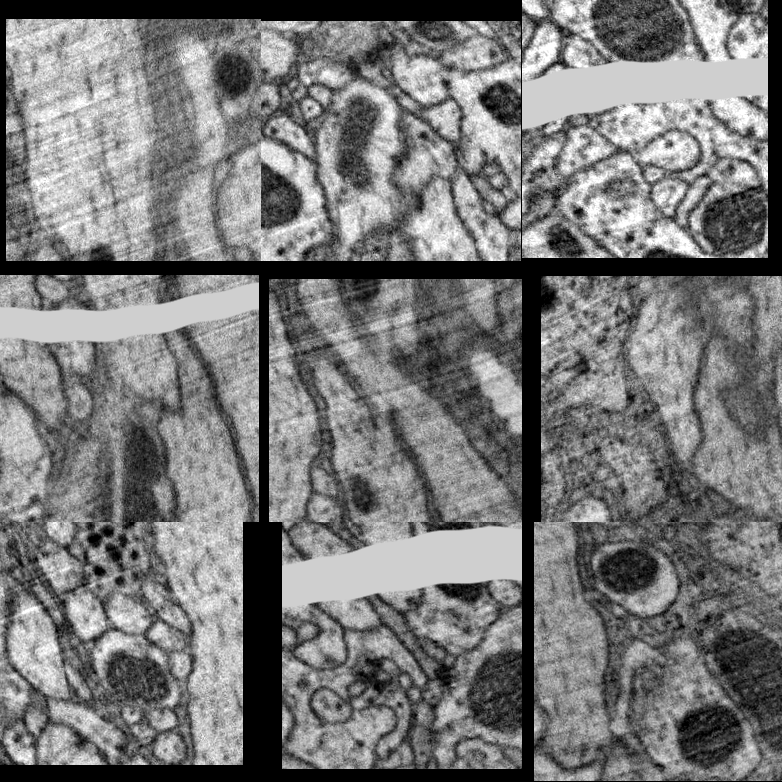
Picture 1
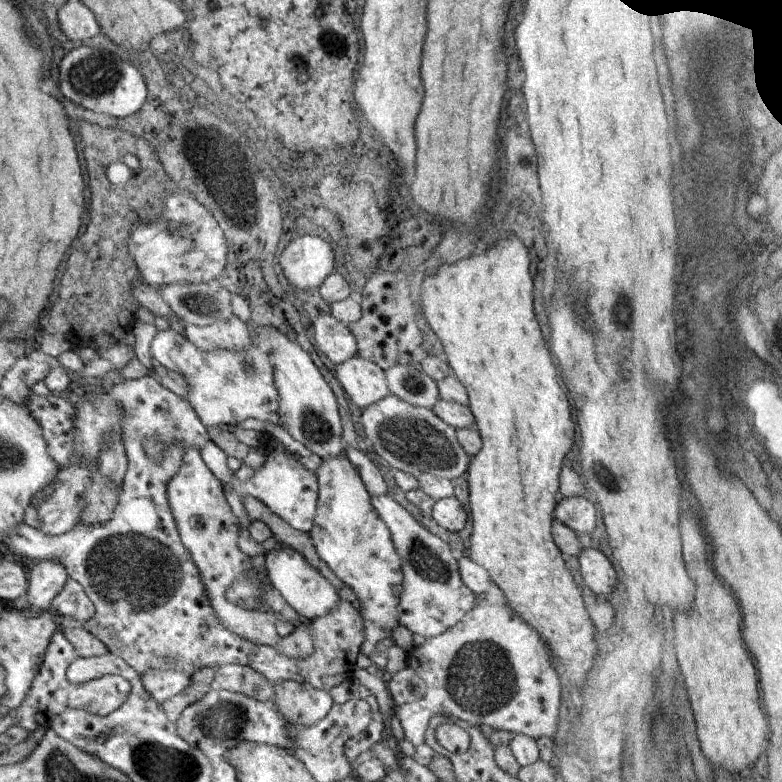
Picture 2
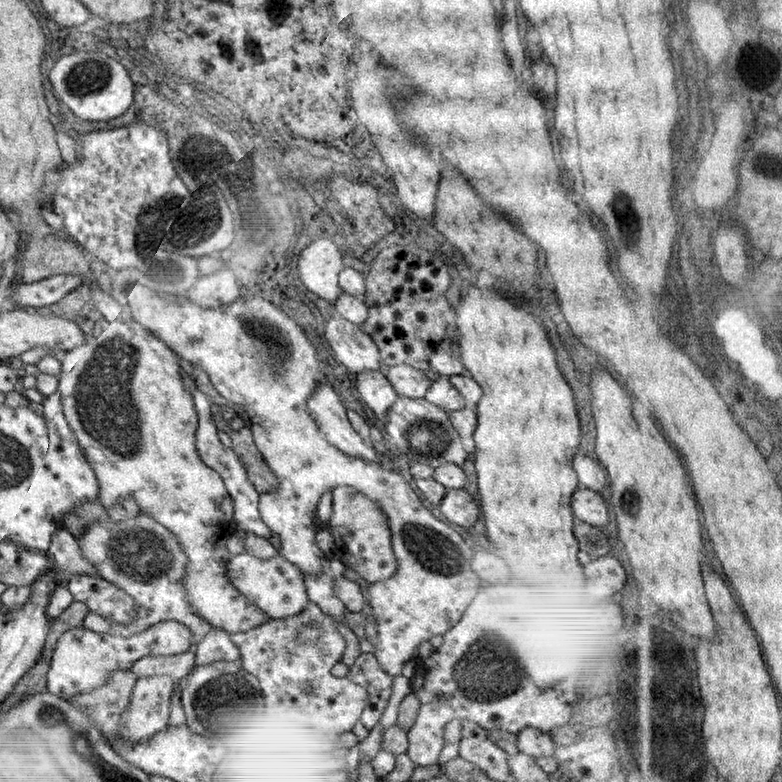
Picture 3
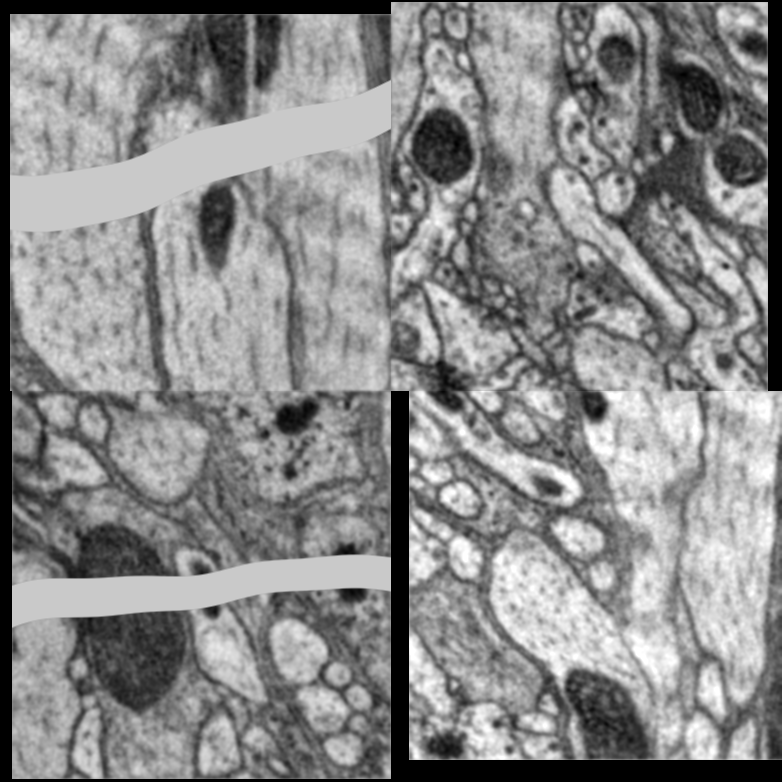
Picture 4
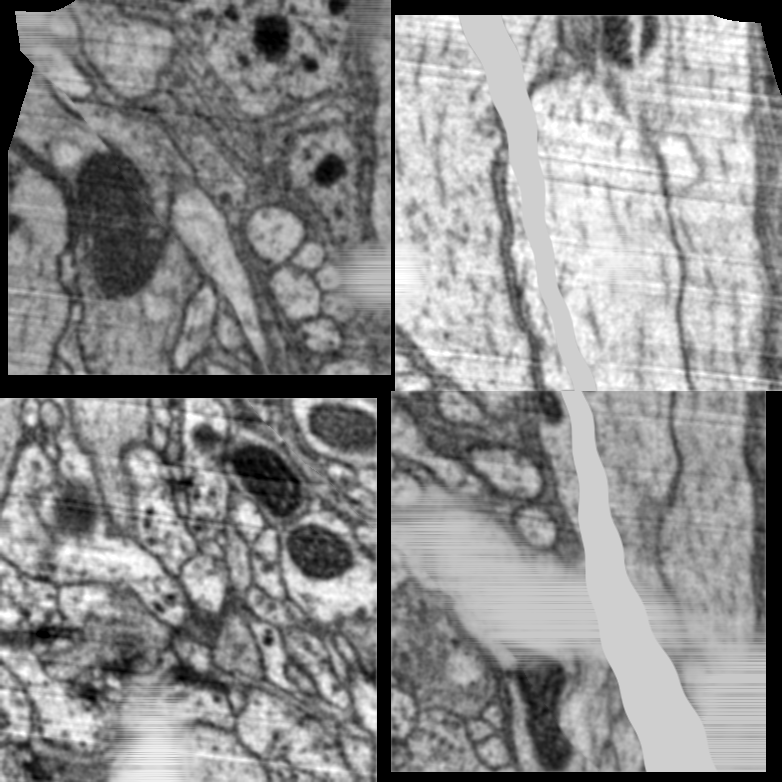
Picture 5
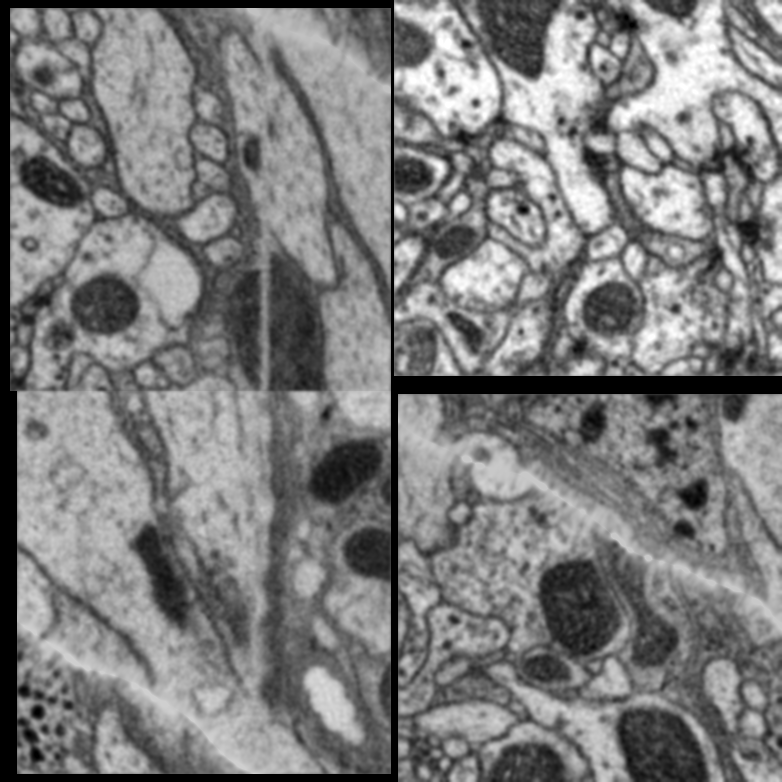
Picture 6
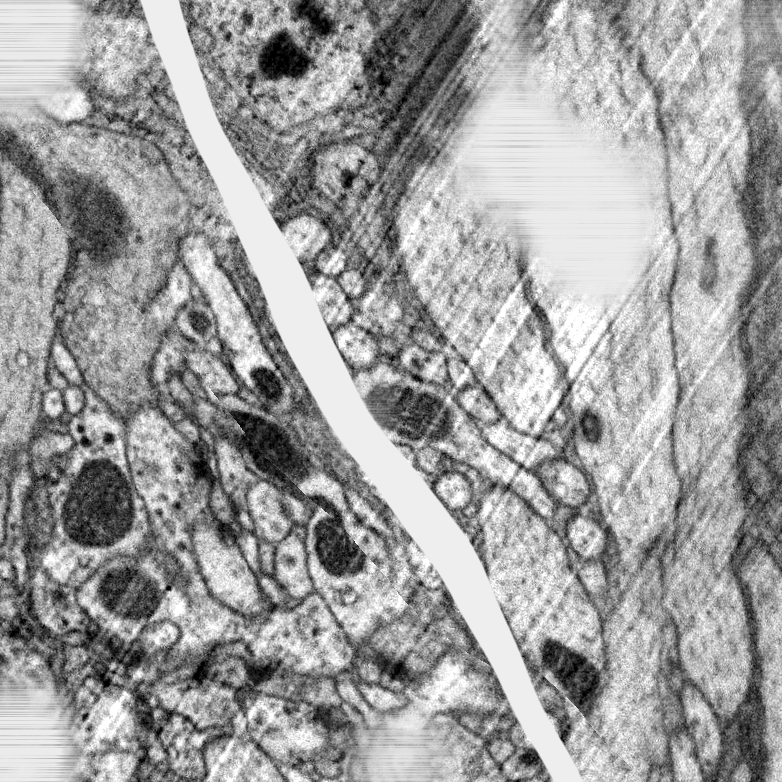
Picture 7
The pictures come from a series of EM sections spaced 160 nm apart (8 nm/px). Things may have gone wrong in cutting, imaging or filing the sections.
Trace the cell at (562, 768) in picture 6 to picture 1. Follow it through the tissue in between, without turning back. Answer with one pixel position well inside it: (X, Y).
(357, 150)

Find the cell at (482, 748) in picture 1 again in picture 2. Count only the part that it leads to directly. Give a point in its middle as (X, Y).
(476, 771)

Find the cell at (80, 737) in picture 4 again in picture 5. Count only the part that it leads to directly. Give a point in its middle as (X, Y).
(88, 547)

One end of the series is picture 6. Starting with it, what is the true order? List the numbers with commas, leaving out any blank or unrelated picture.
6, 3, 1, 2, 7, 5, 4

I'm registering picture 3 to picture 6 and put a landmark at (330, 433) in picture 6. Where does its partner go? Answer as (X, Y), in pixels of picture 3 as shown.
(720, 43)

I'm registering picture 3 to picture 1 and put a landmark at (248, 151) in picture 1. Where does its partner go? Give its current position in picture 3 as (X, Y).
(773, 138)

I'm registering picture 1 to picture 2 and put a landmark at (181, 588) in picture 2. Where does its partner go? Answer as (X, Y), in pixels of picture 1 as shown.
(685, 46)

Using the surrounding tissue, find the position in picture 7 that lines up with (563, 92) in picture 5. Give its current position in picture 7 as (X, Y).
(557, 76)

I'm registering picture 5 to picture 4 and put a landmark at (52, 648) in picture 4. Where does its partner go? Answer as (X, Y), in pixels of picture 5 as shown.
(39, 239)

